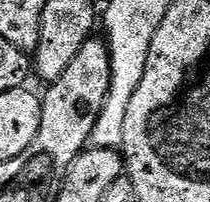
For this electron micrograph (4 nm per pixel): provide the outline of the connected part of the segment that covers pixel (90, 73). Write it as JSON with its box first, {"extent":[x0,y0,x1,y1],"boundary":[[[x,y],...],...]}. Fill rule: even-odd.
{"extent":[17,37,111,181],"boundary":[[[92,37],[87,40],[61,79],[46,89],[48,91],[44,92],[41,99],[41,131],[34,143],[17,160],[21,165],[39,165],[39,161],[49,161],[55,155],[55,161],[59,161],[59,177],[65,181],[74,158],[90,142],[111,90],[110,46],[102,38]]]}

